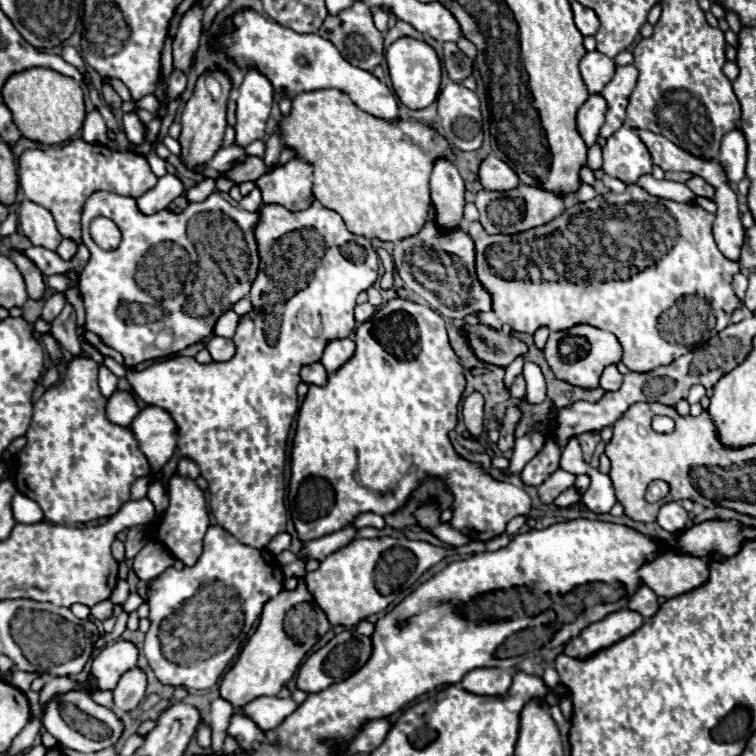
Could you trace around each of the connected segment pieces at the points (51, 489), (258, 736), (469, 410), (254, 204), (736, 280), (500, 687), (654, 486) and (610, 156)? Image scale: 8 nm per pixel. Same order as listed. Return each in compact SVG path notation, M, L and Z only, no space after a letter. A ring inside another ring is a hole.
M75 358L67 364L65 376L59 384L47 388L35 402L33 420L25 434L27 444L19 452L15 486L21 494L35 500L45 518L53 524L81 524L113 516L129 500L131 484L149 474L147 458L139 450L135 434L129 428L111 424L105 416L107 398L97 386L97 368L99 364L91 358Z
M233 714L227 734L237 738L241 748L249 748L253 742L259 742L265 738L263 730L253 720L249 720L245 714Z
M473 392L471 396L467 396L463 400L463 422L475 422L475 428L469 426L469 432L471 432L471 438L473 440L479 440L479 436L483 434L483 396Z
M259 188L252 190L247 196L244 196L239 205L250 212L257 212L263 204Z
M737 272L735 276L733 276L733 289L735 291L735 294L743 300L745 296L745 292L747 290L747 285L748 285L748 278L747 276L743 276L741 272Z
M475 668L461 680L461 686L473 694L499 696L511 686L511 676L501 668Z
M655 480L655 482L649 484L649 488L645 492L645 500L647 502L657 502L657 500L665 498L667 492L669 492L669 486L665 482L661 482L661 480Z
M621 126L603 146L603 172L625 184L635 184L639 176L651 174L651 156L633 128Z

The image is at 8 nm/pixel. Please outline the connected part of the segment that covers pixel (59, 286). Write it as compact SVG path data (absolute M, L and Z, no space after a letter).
M55 274L55 276L49 276L49 278L47 278L49 288L53 288L53 290L57 290L57 292L63 292L63 290L75 288L75 286L77 286L77 282L79 282L79 278L71 280L69 276L63 276L63 274Z

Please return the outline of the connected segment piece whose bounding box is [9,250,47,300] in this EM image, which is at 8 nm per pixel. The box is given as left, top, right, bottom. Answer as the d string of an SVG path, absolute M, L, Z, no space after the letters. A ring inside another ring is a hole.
M11 250L9 258L15 262L15 266L21 270L21 274L25 278L29 298L41 300L47 286L45 286L45 280L43 280L43 274L39 272L39 268L27 256L23 256L23 252L19 252L19 250Z

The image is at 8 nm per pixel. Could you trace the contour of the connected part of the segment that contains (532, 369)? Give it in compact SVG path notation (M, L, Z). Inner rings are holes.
M525 360L525 366L523 366L523 376L525 376L525 382L527 382L527 402L529 404L535 404L535 402L543 402L547 396L547 388L545 388L545 378L539 370L537 364Z

